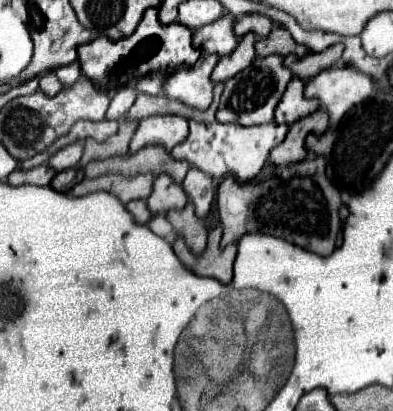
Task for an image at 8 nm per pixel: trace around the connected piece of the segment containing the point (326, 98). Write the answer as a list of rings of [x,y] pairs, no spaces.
[[[338,65],[328,71],[322,71],[306,83],[306,99],[318,99],[320,109],[330,117],[330,127],[342,119],[342,115],[354,105],[366,101],[374,93],[374,81],[354,71],[352,67]]]

